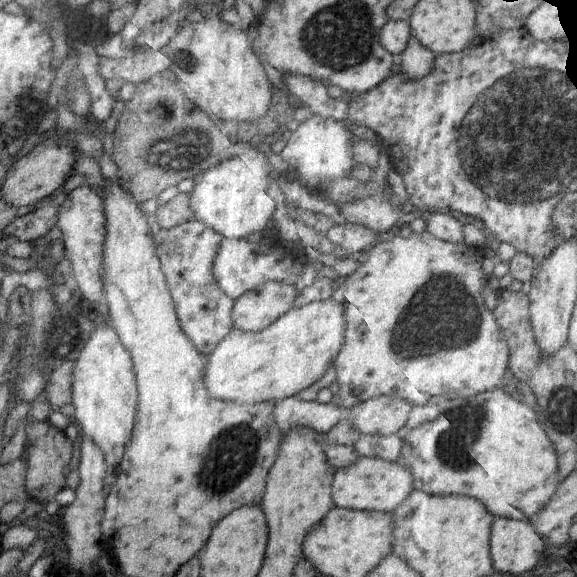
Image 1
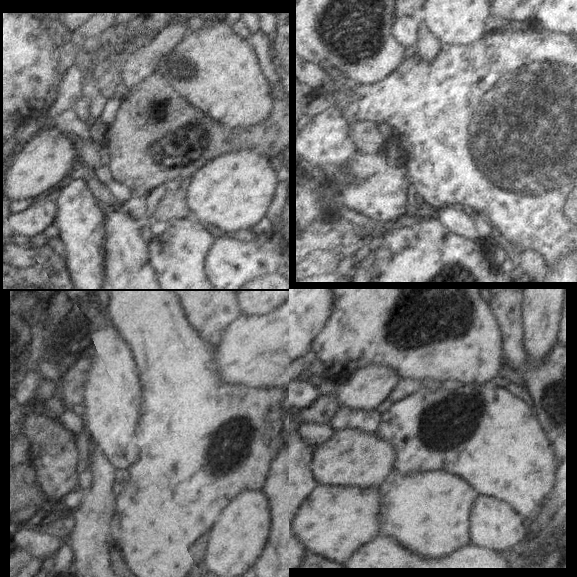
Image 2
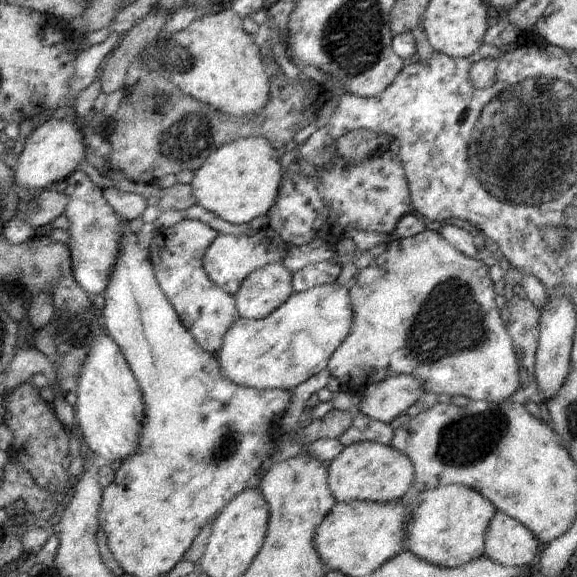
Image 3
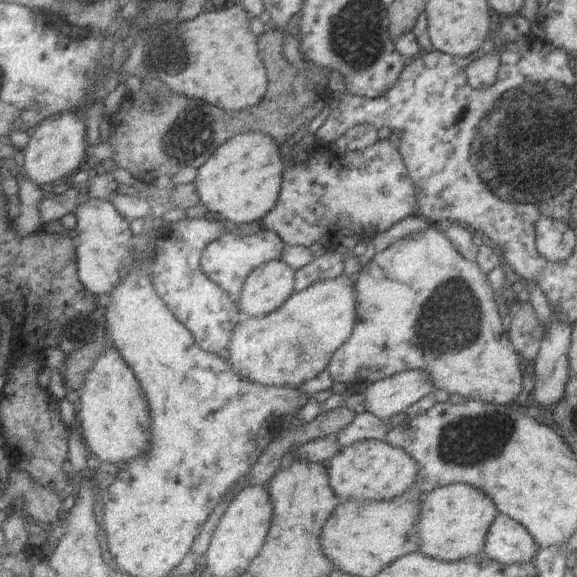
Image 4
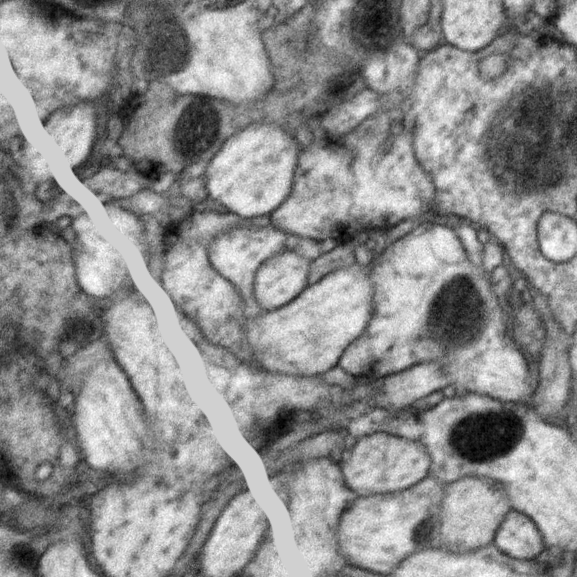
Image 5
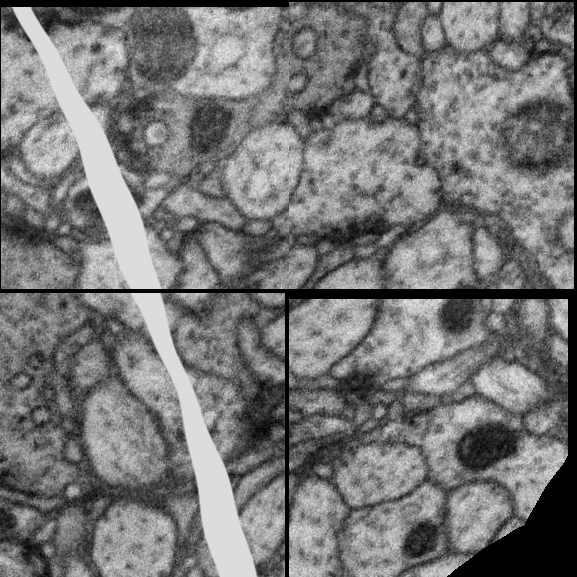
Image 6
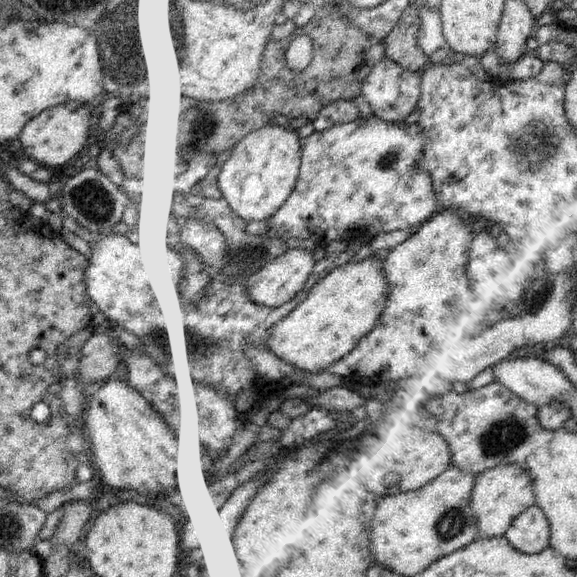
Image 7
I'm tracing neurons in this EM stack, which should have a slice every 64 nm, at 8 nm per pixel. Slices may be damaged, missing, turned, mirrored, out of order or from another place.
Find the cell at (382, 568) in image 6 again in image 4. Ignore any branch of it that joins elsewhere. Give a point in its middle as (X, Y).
(363, 539)

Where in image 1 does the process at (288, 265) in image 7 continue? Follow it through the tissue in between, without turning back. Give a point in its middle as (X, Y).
(260, 309)

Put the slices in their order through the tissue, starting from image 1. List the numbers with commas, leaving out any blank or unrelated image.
1, 2, 3, 4, 5, 6, 7

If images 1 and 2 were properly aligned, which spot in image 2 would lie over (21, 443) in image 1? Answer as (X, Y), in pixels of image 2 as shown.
(28, 445)

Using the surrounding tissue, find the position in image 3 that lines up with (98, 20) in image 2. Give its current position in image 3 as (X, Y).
(99, 15)

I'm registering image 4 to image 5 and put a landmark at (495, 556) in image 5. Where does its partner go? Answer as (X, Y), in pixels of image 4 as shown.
(485, 561)

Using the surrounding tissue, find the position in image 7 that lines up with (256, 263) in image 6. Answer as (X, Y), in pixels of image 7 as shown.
(248, 264)

